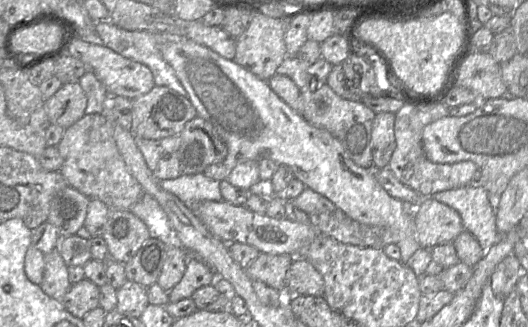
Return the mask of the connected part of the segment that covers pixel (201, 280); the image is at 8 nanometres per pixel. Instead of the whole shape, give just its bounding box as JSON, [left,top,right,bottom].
[168,256,217,302]

